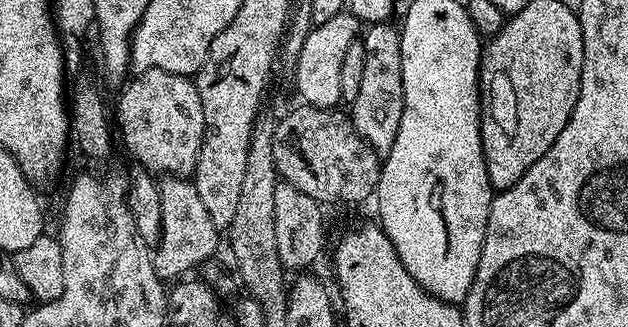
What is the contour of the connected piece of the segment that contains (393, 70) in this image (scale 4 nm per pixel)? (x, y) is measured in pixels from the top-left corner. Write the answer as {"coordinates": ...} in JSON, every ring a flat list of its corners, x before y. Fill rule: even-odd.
{"coordinates":[[394,22,372,23,362,32,365,49,365,70,361,76,361,90,349,104,349,118,353,129,370,145,376,154,385,157,397,141,397,129,403,112,403,78,401,77,400,28]]}

